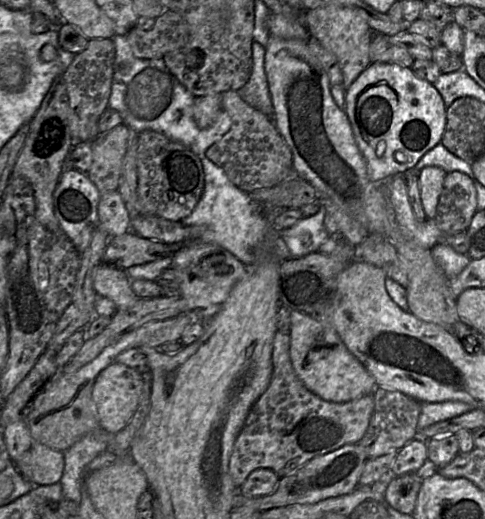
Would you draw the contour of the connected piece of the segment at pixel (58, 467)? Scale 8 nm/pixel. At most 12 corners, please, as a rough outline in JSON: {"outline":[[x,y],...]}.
{"outline":[[34,442],[16,465],[33,486],[60,482],[63,451]]}

